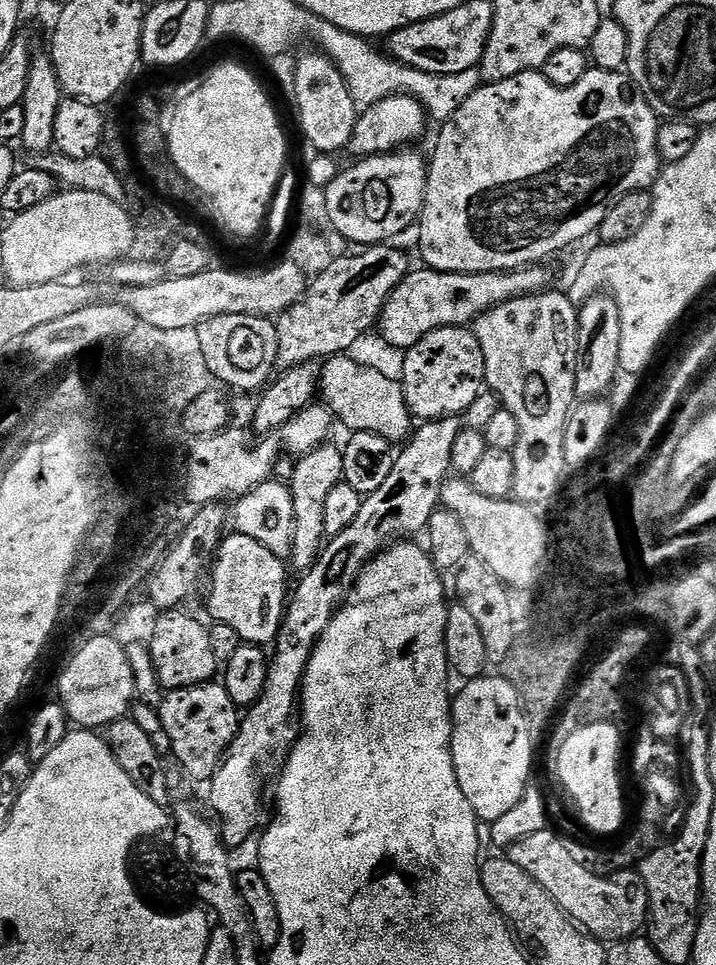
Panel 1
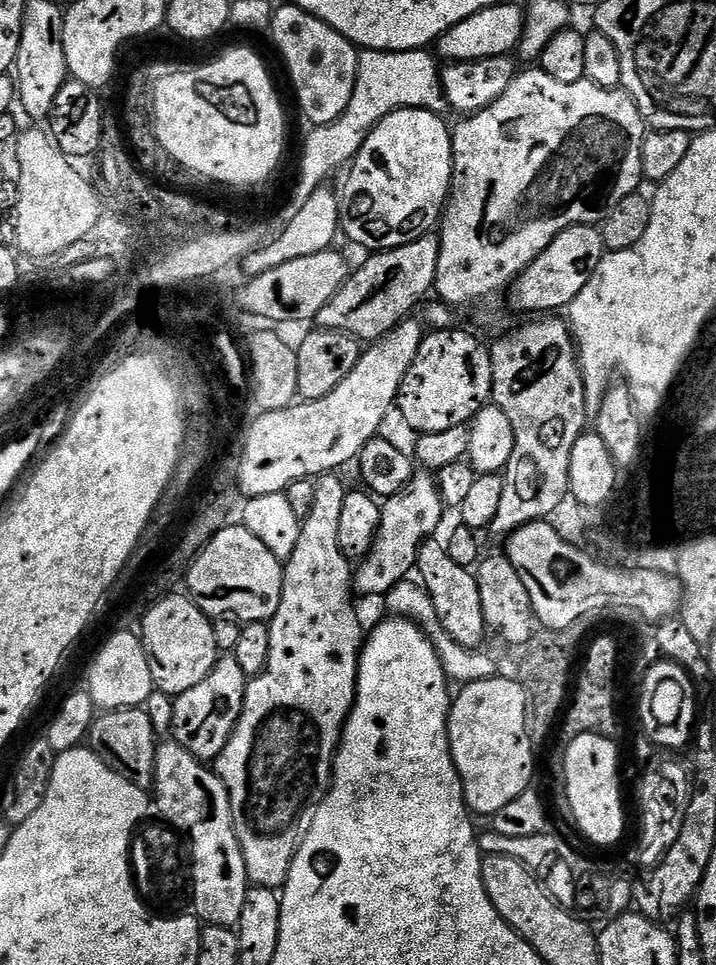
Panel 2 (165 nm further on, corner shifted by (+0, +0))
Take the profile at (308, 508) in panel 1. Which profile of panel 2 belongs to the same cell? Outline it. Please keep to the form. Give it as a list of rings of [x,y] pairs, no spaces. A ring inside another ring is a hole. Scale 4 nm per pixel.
[[[325,474],[315,481],[314,502],[310,507],[307,517],[302,520],[300,533],[298,534],[298,546],[294,546],[294,554],[290,554],[288,560],[283,561],[284,581],[282,582],[282,598],[278,602],[278,610],[274,618],[268,624],[270,630],[270,654],[266,666],[257,674],[251,677],[248,688],[244,691],[244,705],[242,714],[236,723],[236,729],[232,732],[230,742],[226,742],[226,750],[214,762],[214,771],[220,777],[220,781],[226,786],[230,806],[232,807],[232,817],[236,827],[236,837],[242,846],[242,858],[246,862],[246,874],[249,881],[257,888],[283,889],[288,871],[292,865],[292,859],[296,853],[298,844],[294,839],[288,840],[288,835],[292,832],[292,827],[296,824],[296,819],[300,816],[300,811],[307,804],[315,805],[328,791],[328,786],[332,778],[332,760],[336,756],[336,747],[340,744],[340,733],[344,730],[344,722],[348,718],[348,713],[352,711],[356,701],[356,665],[360,659],[360,650],[364,646],[366,639],[366,628],[360,625],[360,616],[356,613],[356,608],[352,605],[354,597],[354,568],[347,556],[342,554],[342,546],[338,542],[338,525],[342,518],[342,505],[346,503],[349,489],[344,488],[342,481],[336,474]]]

